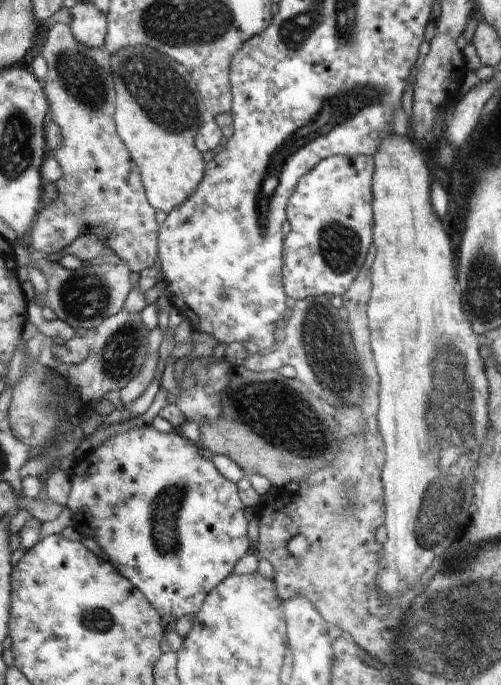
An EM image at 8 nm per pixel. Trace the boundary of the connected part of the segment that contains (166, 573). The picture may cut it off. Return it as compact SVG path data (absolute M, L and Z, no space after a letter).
M142 425L137 429L108 437L99 447L90 451L83 451L83 455L71 466L69 475L71 490L67 507L73 514L75 530L84 538L93 538L103 550L108 561L116 570L127 578L132 586L135 586L146 597L146 600L157 610L160 616L172 614L179 619L184 614L194 614L200 610L208 593L219 585L227 576L233 573L236 562L244 555L251 552L252 542L248 539L248 521L244 515L245 506L238 497L238 489L235 483L226 479L214 466L211 460L202 457L201 448L176 431L161 433L149 425Z

